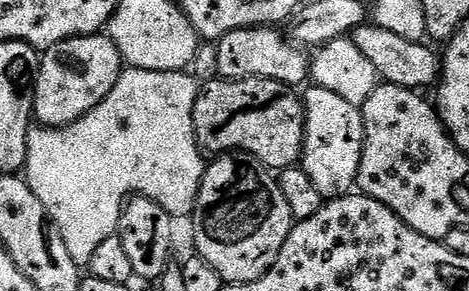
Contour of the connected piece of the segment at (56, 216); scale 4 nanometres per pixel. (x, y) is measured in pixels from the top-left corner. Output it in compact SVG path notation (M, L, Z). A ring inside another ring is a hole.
M126 67L111 94L83 118L62 128L37 126L30 131L24 179L29 181L35 198L43 202L59 234L63 234L63 242L67 242L67 250L77 264L89 265L91 254L107 238L118 235L127 198L145 196L174 218L194 215L207 160L197 142L193 117L199 84L197 88L196 78L189 75L188 71L152 72Z

